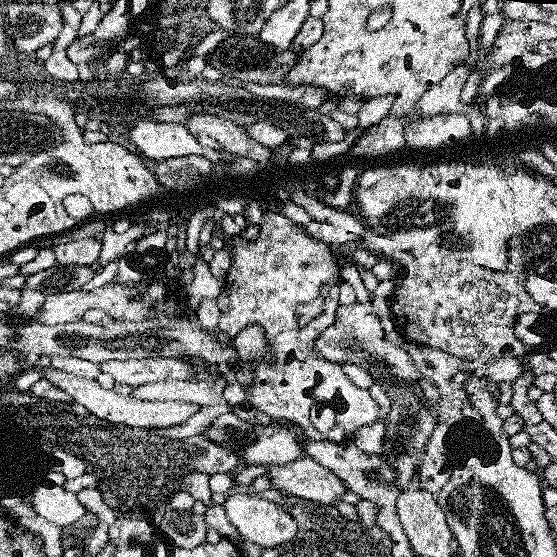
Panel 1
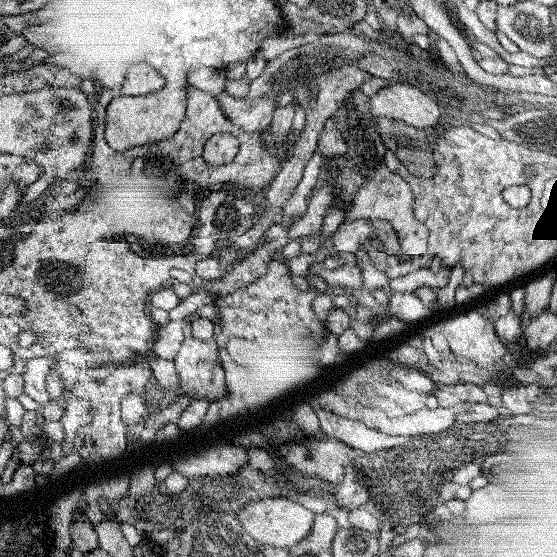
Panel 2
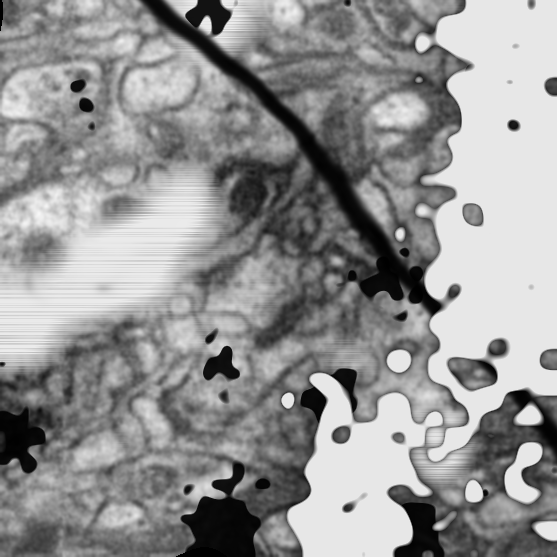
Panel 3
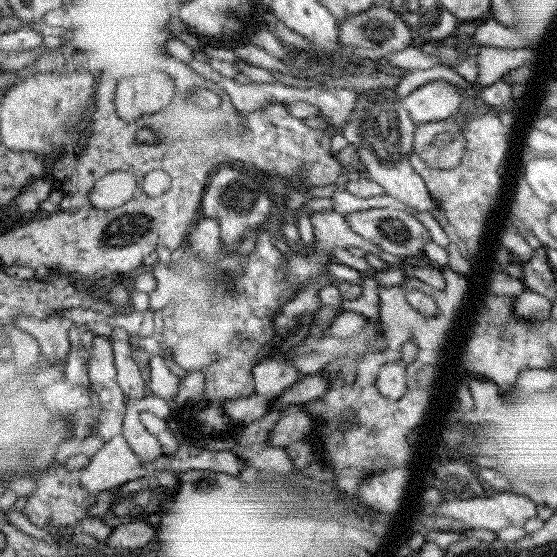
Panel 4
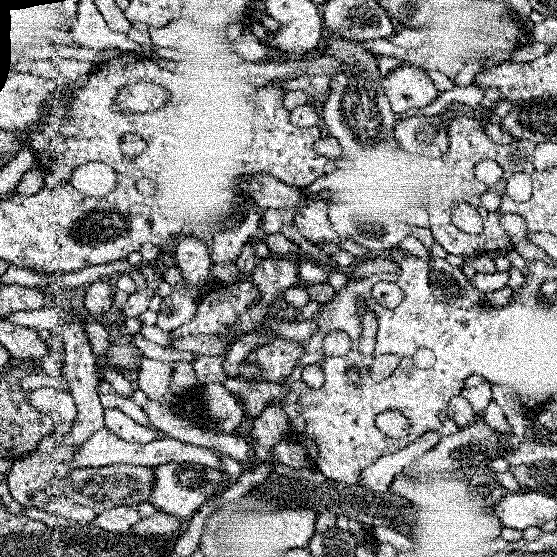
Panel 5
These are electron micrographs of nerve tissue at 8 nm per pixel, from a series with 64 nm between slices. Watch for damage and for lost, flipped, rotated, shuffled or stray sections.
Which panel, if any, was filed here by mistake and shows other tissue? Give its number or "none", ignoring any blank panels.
none

